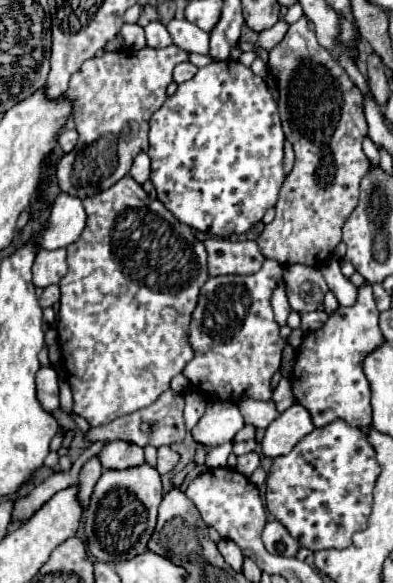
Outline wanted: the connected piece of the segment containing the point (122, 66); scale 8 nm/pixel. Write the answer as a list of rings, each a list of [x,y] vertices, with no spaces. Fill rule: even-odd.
[[[170,45],[166,49],[144,47],[140,51],[122,49],[116,53],[104,53],[100,57],[88,59],[80,67],[80,71],[70,77],[68,99],[72,101],[72,115],[80,137],[76,147],[70,153],[62,155],[56,169],[56,179],[62,193],[80,199],[94,197],[96,193],[112,187],[116,181],[128,175],[134,157],[148,149],[148,121],[152,113],[166,101],[166,87],[172,83],[172,69],[182,61],[188,61],[186,51],[176,45]]]

